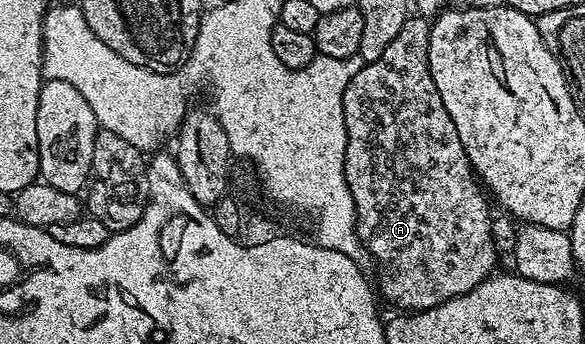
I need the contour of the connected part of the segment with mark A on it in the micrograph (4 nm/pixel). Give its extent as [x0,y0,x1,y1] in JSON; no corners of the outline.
[342,17,498,313]

